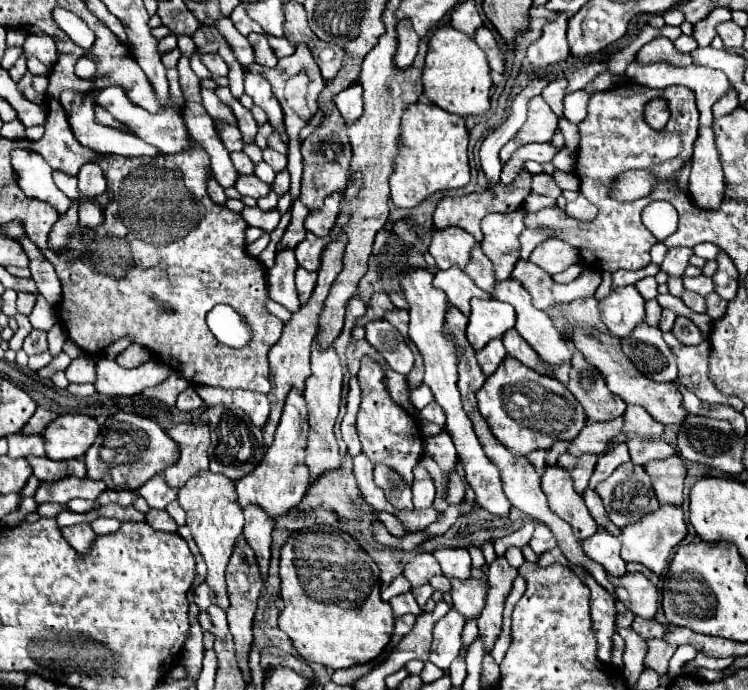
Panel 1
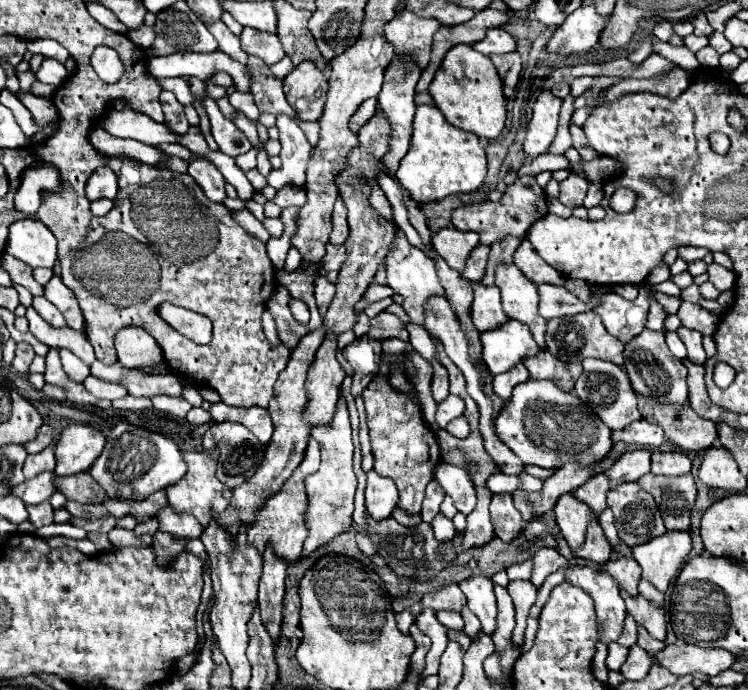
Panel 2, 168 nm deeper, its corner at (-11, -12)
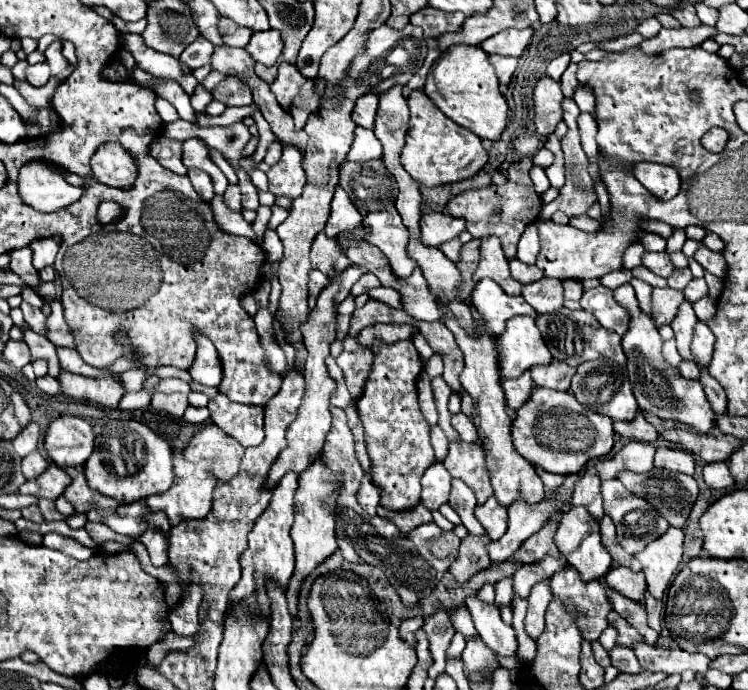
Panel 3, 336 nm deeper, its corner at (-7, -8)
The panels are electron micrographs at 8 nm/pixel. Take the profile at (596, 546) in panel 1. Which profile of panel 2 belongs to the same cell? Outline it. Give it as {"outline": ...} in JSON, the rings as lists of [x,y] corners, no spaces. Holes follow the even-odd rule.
{"outline":[[[615,558],[615,560],[607,560],[603,564],[603,570],[609,572],[623,590],[627,590],[631,596],[637,594],[637,582],[641,578],[641,568],[633,558]]]}

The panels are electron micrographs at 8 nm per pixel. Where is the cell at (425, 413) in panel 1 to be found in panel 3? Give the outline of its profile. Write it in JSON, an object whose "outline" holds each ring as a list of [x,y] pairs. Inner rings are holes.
{"outline":[[[459,412],[459,414],[451,416],[451,424],[453,424],[453,428],[459,432],[461,440],[467,440],[467,442],[475,440],[477,430],[475,430],[475,426],[473,426],[473,422],[471,422],[469,416],[463,416],[463,414]]]}

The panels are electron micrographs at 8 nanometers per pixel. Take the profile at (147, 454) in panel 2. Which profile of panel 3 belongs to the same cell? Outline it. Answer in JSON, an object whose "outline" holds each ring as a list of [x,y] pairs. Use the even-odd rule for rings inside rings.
{"outline":[[[113,420],[95,440],[95,452],[85,462],[91,488],[119,502],[137,502],[161,494],[173,484],[173,456],[169,444],[151,428],[135,420]]]}

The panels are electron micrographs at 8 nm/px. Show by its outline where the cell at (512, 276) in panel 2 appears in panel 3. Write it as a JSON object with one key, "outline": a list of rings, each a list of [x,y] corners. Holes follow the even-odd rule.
{"outline":[[[489,236],[489,238],[483,238],[481,240],[481,246],[479,246],[479,266],[473,274],[473,280],[479,282],[483,278],[491,278],[495,280],[509,296],[519,296],[521,294],[521,284],[515,282],[511,278],[511,272],[509,272],[509,262],[501,250],[501,244],[495,236]]]}

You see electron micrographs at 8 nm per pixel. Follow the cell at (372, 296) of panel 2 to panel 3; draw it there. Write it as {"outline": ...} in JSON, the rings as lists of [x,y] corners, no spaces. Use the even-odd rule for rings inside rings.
{"outline":[[[363,274],[355,284],[353,284],[353,288],[351,288],[351,294],[353,296],[359,296],[359,294],[363,294],[363,292],[367,292],[367,290],[371,290],[371,288],[375,288],[377,284],[381,284],[379,282],[379,278],[377,276],[373,276],[373,274]]]}

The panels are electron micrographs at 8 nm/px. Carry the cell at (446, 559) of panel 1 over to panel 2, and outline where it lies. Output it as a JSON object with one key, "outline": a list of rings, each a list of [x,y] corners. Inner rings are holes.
{"outline":[[[471,576],[471,580],[463,580],[459,584],[461,592],[467,596],[467,606],[479,618],[483,632],[493,634],[495,630],[495,596],[493,596],[493,582],[485,576]]]}

